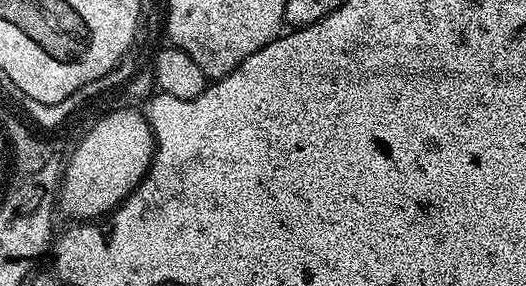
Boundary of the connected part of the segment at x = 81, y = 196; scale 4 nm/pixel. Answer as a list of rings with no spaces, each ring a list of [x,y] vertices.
[[[143,113],[113,115],[101,125],[101,131],[95,131],[85,141],[85,145],[81,145],[83,149],[75,151],[75,159],[71,163],[63,195],[67,211],[75,215],[97,213],[101,209],[107,209],[113,201],[121,204],[138,186],[152,163],[155,150],[152,128],[143,125],[146,119],[148,118]]]

